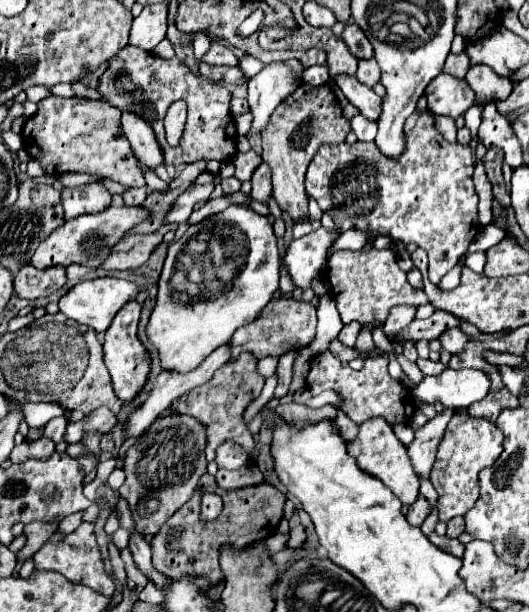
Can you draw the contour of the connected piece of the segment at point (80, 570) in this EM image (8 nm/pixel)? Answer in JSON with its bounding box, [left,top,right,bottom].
[34,522,114,596]

